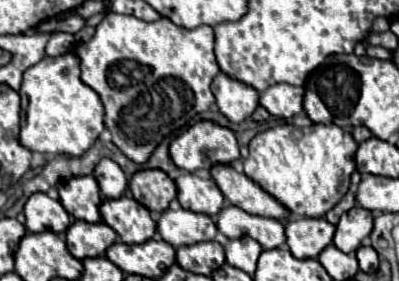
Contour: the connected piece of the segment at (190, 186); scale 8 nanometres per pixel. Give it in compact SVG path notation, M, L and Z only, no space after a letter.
M182 174L174 182L178 190L176 200L180 202L182 208L192 212L202 212L208 216L220 212L224 196L214 180L204 180L196 174Z

